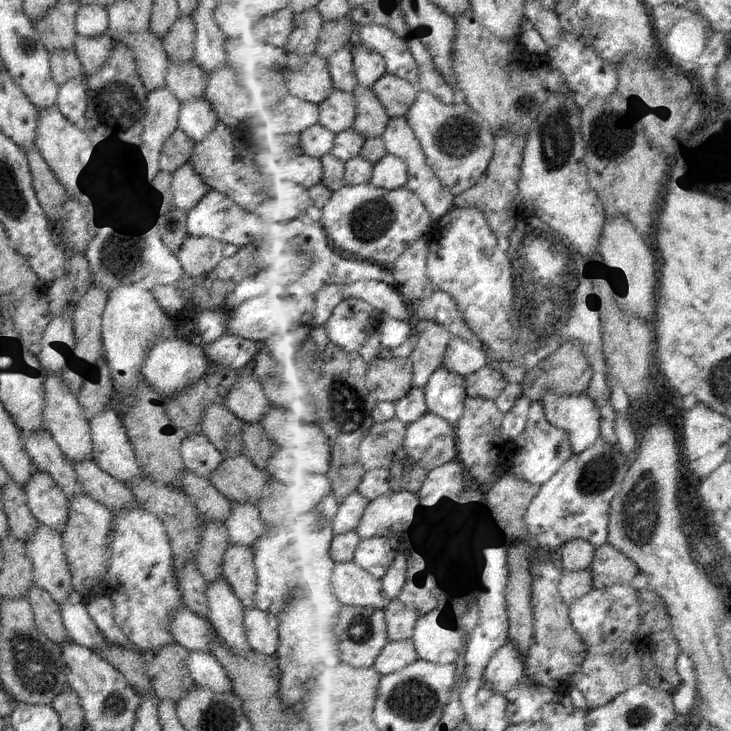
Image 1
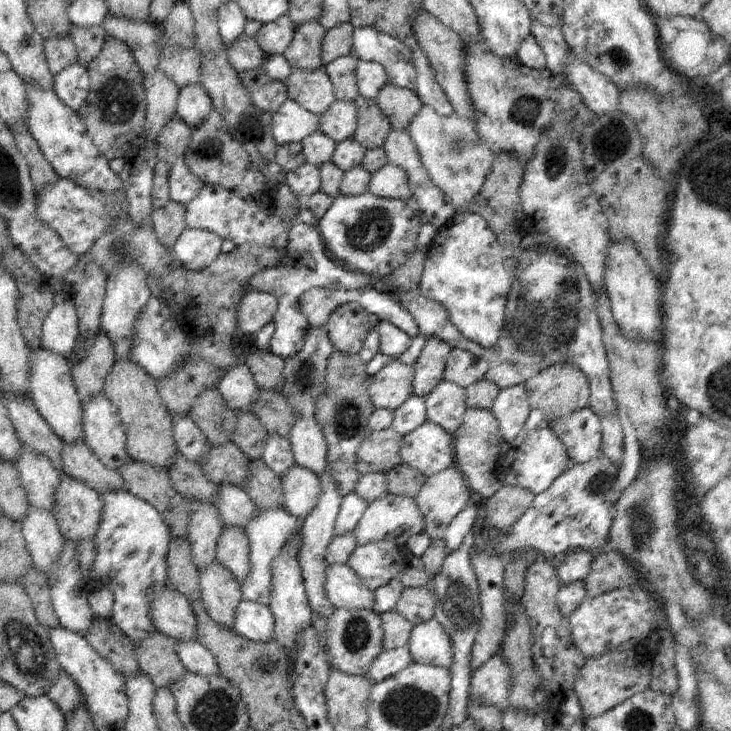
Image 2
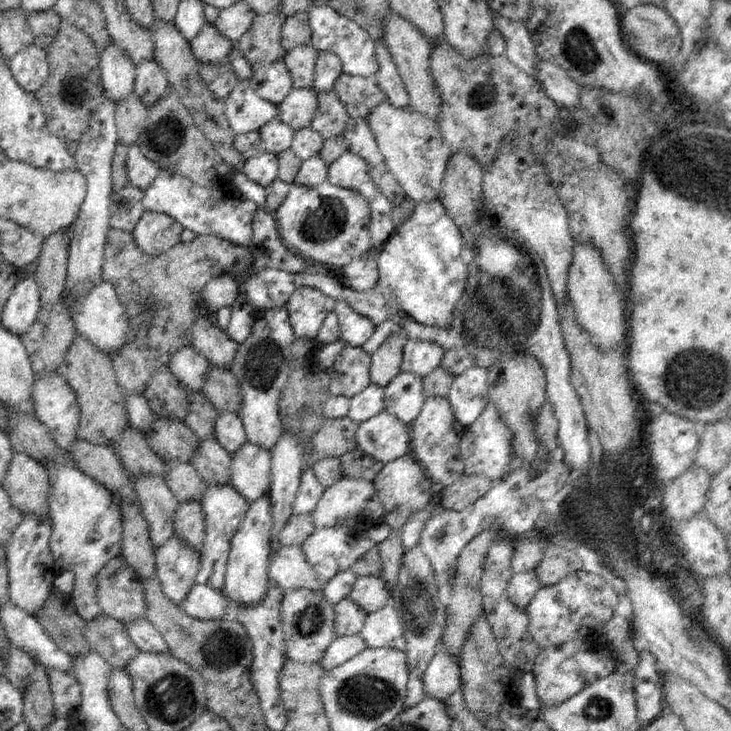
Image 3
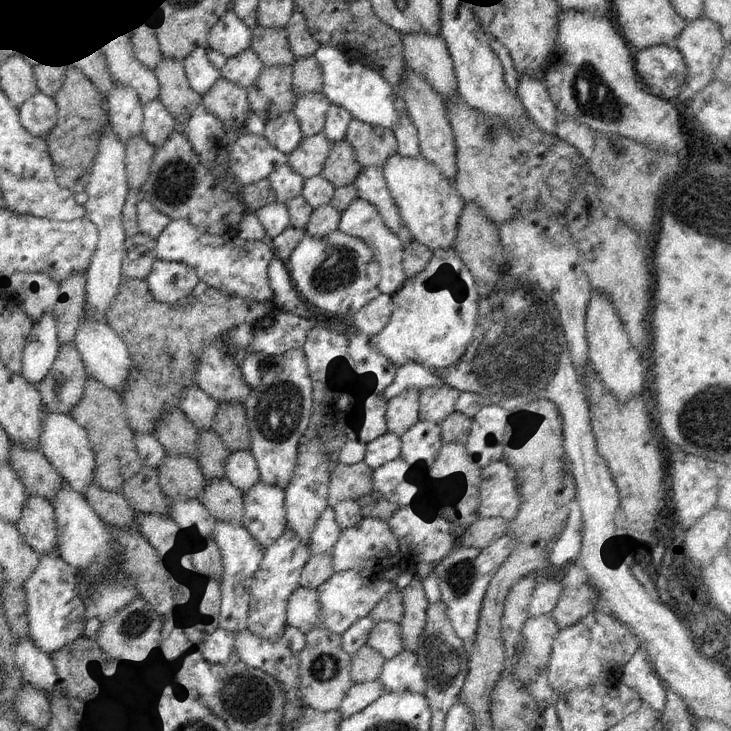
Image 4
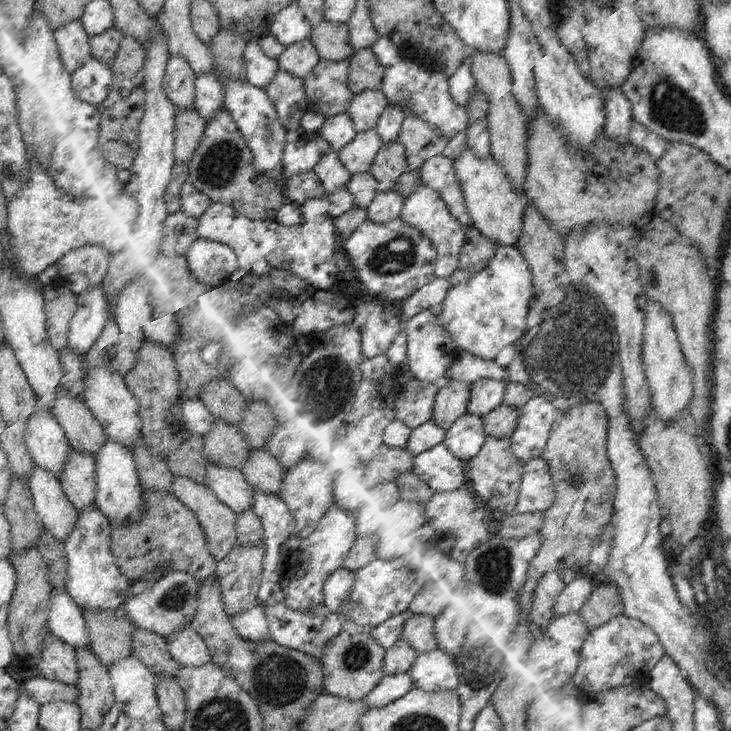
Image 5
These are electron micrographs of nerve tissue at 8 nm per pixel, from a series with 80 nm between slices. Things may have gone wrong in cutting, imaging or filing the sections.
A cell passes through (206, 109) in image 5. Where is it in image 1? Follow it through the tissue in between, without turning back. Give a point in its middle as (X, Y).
(197, 118)

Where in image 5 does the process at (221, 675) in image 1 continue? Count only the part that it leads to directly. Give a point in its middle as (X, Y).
(186, 648)

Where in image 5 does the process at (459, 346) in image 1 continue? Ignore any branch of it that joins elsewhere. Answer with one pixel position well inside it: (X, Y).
(488, 394)

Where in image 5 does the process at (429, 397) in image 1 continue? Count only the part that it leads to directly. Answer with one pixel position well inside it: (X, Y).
(465, 439)

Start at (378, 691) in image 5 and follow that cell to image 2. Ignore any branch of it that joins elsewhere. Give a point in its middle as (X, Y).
(391, 662)

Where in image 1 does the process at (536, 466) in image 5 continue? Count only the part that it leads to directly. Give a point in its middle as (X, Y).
(541, 450)

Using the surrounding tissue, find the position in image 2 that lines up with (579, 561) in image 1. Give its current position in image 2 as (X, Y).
(580, 567)

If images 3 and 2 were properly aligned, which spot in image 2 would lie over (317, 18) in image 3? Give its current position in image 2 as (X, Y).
(359, 32)

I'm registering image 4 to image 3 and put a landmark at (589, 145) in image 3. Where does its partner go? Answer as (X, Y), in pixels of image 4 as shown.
(600, 182)

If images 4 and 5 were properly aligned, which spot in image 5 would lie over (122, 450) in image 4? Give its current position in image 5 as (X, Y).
(177, 424)

